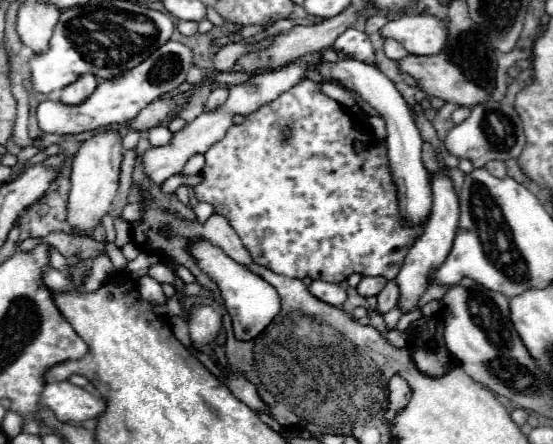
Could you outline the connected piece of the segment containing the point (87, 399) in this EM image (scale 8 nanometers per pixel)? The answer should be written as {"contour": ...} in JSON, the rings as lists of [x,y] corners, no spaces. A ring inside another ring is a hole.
{"contour":[[[68,381],[44,385],[40,405],[50,409],[58,421],[86,421],[104,411],[104,401],[100,397]]]}

